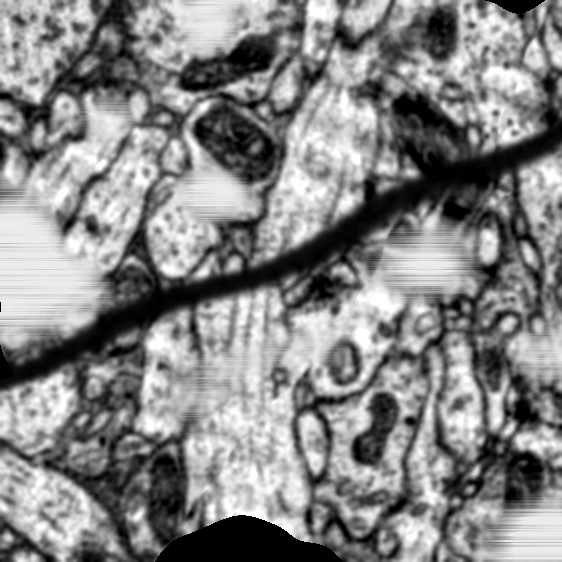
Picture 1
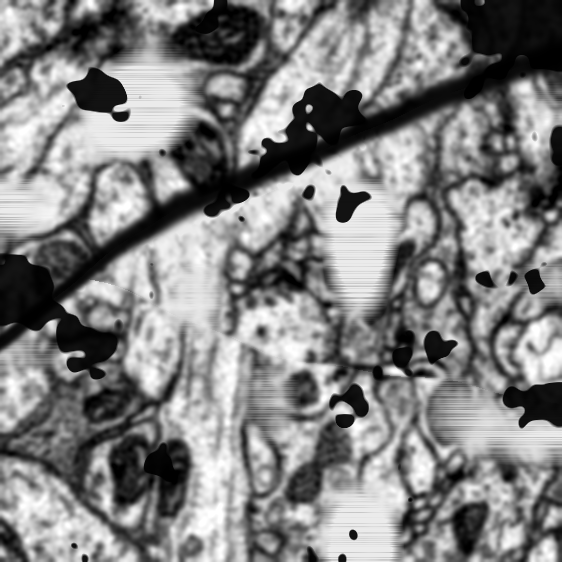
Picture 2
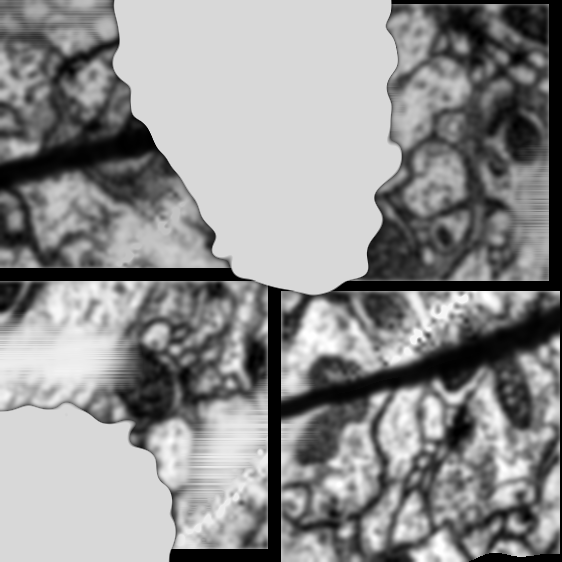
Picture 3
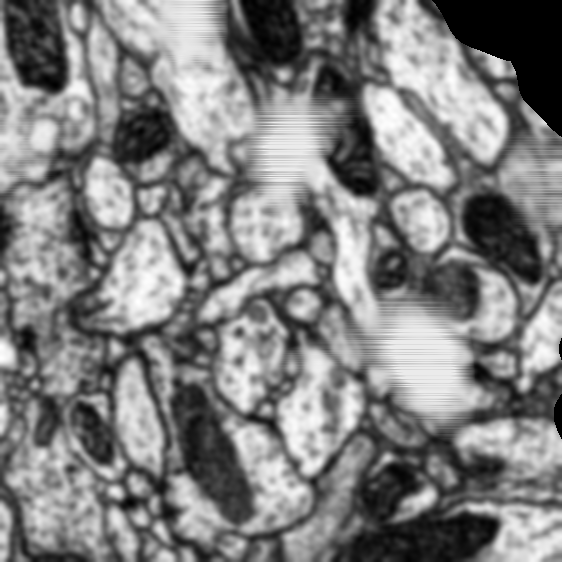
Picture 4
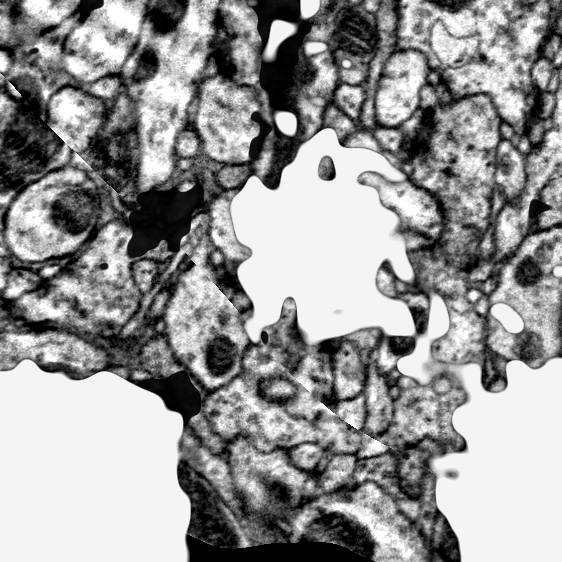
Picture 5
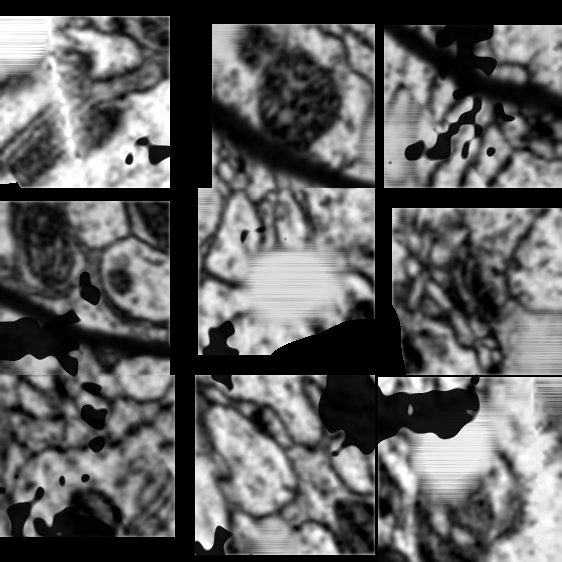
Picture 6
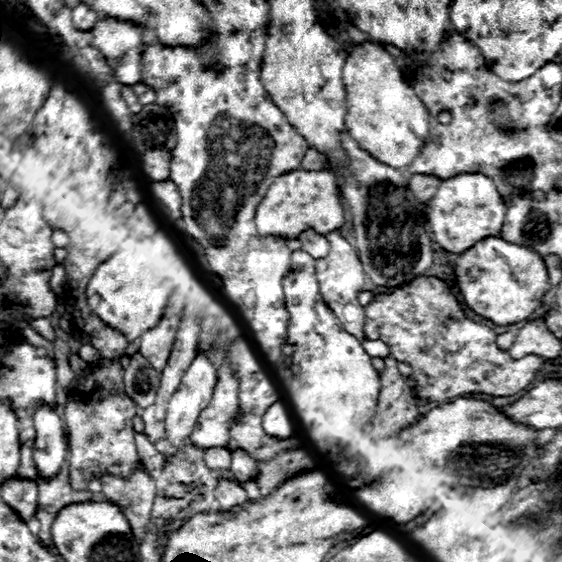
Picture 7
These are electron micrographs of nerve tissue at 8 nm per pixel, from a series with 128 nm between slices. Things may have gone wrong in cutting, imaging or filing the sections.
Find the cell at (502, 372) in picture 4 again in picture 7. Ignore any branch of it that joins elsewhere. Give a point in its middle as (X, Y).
(532, 340)

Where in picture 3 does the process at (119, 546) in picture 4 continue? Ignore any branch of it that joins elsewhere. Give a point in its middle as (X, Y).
(410, 525)

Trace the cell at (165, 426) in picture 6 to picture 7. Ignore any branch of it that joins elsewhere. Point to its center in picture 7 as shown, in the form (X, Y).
(285, 466)

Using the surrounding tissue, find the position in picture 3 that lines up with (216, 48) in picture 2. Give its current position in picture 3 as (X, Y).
(536, 22)

